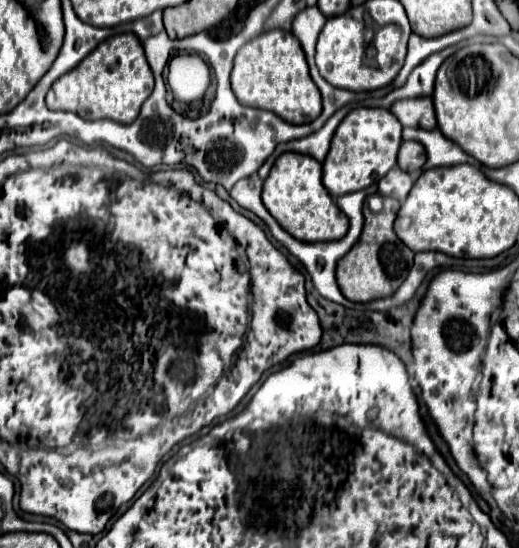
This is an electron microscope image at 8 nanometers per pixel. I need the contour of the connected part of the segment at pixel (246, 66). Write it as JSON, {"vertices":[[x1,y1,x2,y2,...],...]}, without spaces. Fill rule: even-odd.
{"vertices":[[281,28,249,40,235,56,231,88,243,106,271,110,291,124,307,124,321,114,321,94,309,76,309,66,299,40]]}

